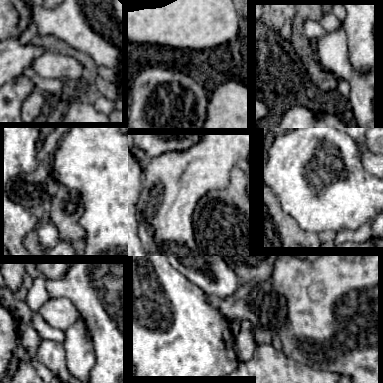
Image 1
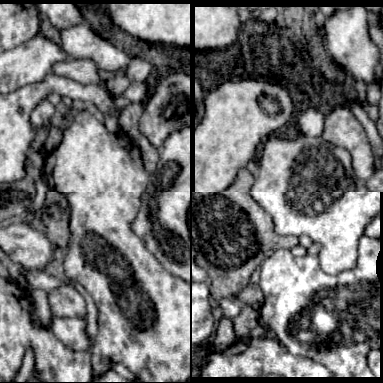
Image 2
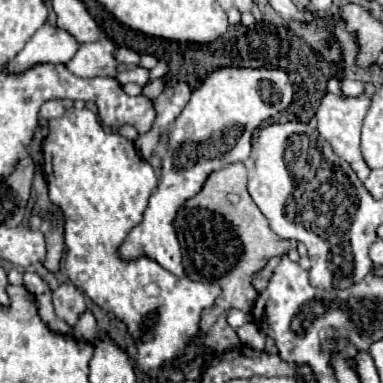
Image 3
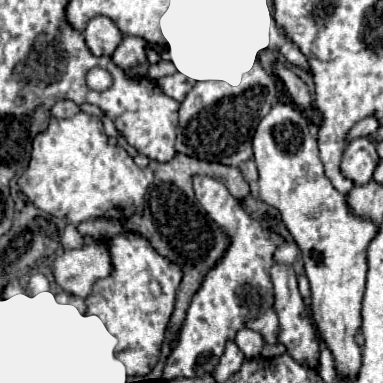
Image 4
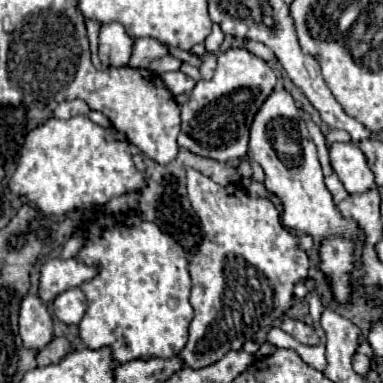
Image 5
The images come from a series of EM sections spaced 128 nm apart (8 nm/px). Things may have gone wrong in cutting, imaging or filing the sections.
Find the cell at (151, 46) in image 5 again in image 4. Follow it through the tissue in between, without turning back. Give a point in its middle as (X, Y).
(132, 51)

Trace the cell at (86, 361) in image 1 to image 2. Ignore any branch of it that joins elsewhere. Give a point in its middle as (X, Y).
(72, 332)

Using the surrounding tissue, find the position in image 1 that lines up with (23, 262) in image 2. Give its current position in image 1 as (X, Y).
(20, 271)

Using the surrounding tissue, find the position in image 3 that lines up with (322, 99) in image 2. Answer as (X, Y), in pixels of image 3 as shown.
(319, 93)

